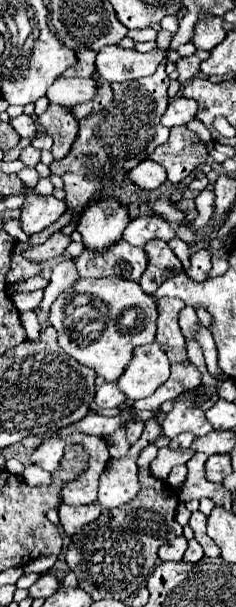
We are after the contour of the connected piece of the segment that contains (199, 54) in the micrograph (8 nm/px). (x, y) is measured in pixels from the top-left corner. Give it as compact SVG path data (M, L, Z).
M195 51L191 57L183 57L177 61L177 71L179 71L179 83L187 83L199 73L201 61L209 57L209 51Z

